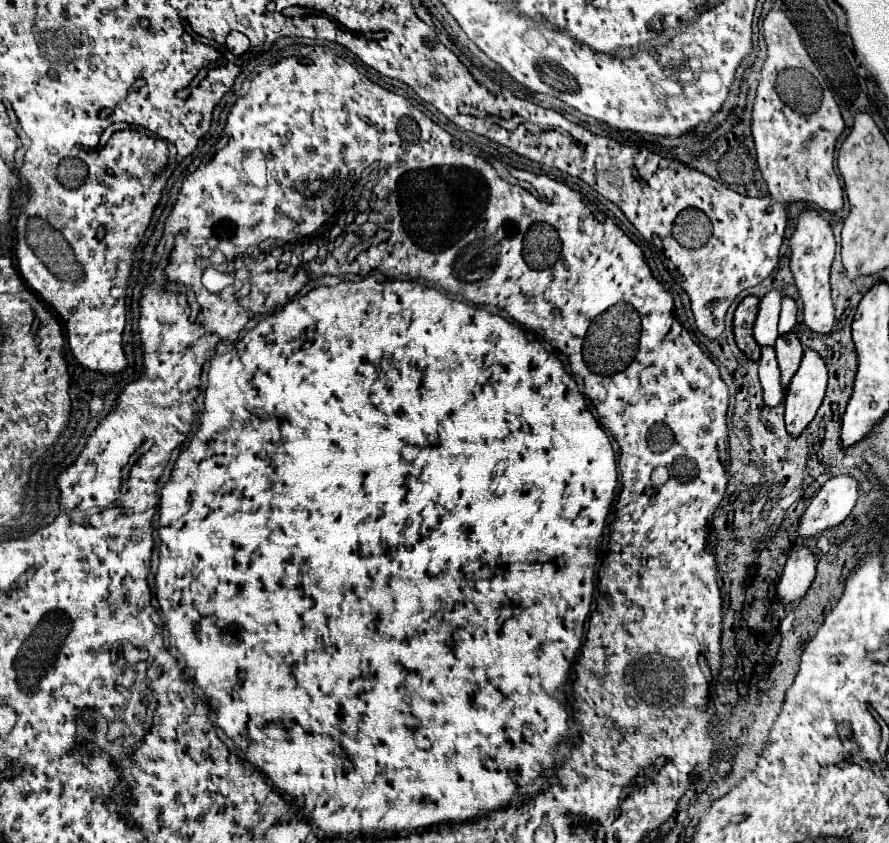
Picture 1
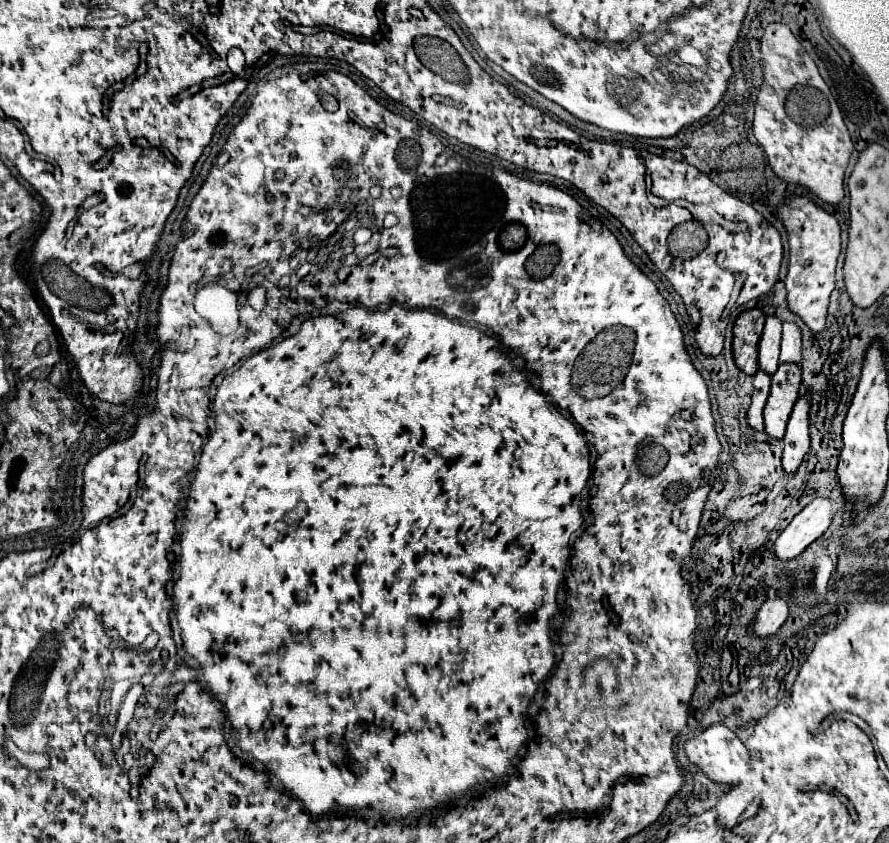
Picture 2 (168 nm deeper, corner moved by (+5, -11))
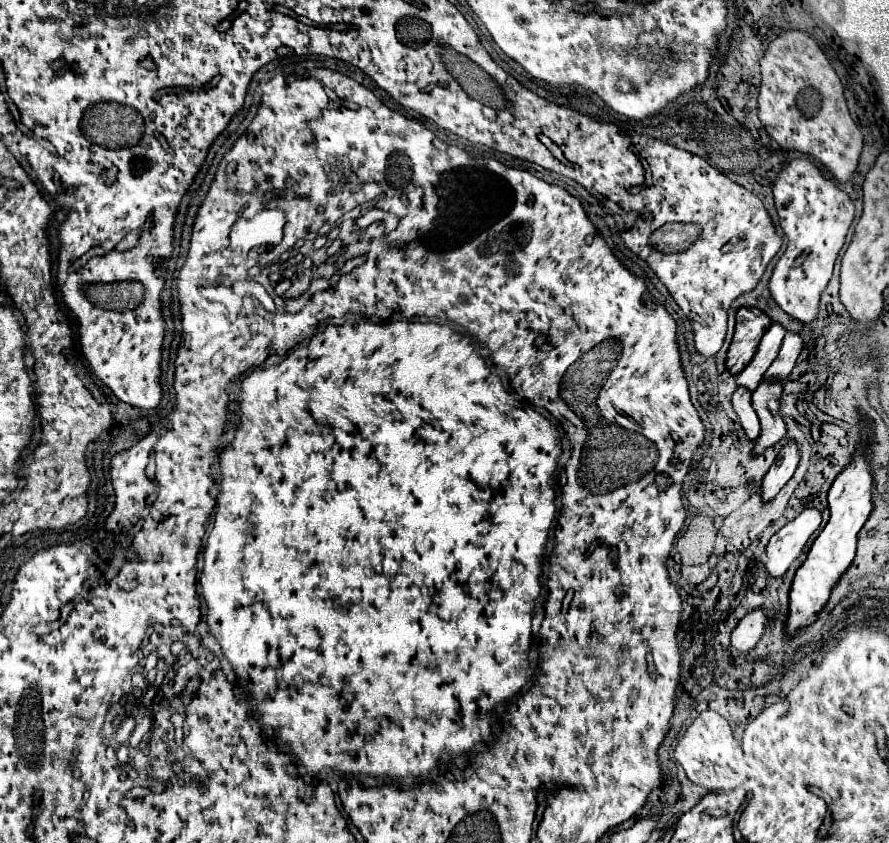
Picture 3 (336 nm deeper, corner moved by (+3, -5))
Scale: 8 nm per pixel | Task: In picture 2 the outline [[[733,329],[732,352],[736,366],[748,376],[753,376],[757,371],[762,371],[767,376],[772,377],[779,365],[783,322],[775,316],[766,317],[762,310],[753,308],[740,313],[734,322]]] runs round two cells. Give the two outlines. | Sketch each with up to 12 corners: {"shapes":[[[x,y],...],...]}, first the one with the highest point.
{"shapes":[[[745,310],[734,322],[734,363],[758,371],[758,344],[766,314]],[[766,317],[758,344],[758,371],[779,365],[783,322]]]}

